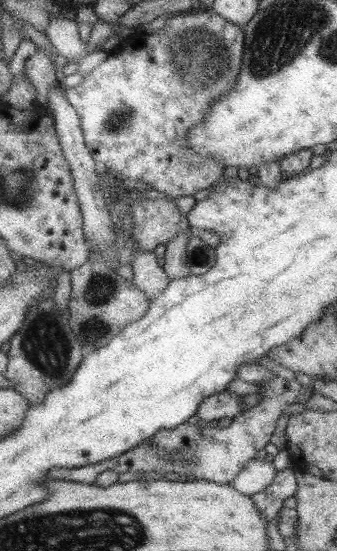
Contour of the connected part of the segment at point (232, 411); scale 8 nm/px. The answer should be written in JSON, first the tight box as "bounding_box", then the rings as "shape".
{"bounding_box":[194,392,245,423],"shape":[[[220,392],[202,400],[194,414],[200,423],[212,420],[218,421],[221,418],[234,419],[242,412],[242,404],[245,396],[238,396],[234,392]]]}

